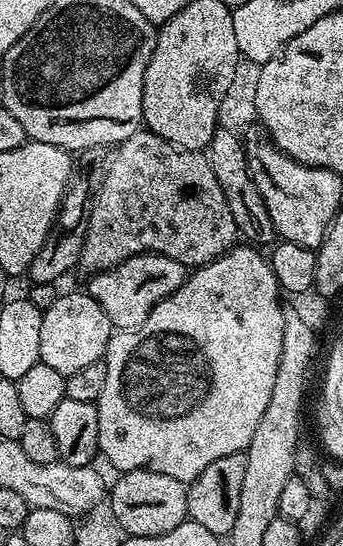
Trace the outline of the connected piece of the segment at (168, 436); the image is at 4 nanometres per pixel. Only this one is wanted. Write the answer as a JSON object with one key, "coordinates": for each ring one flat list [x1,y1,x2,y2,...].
{"coordinates":[[240,244,210,264,193,269,182,284,182,288,163,298,152,309,150,316,142,320,138,328,113,333,112,339,108,341,106,355,108,363,106,388,102,388,102,396,96,403,96,411,98,412,99,453,116,469,116,472,125,470,162,472,162,476,174,476,174,480,187,484,198,476,202,476,204,469,214,464,214,460,222,460,222,456,247,451,250,440,254,440,258,420,262,420,262,412,266,412,266,404,270,404,270,392,273,391,274,380,278,376,278,362,282,360,282,332,286,309,285,303,280,303,282,291,272,271,272,263,265,255,263,258,259,253,263,254,251,245]]}

